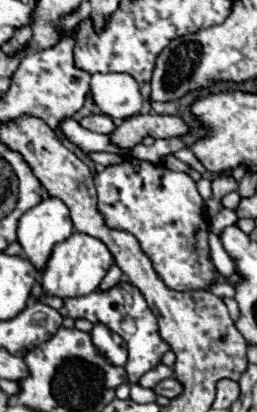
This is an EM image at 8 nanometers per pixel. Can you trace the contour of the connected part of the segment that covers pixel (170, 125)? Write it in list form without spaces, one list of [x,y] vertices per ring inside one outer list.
[[[136,114],[132,118],[126,118],[114,132],[112,142],[120,148],[132,148],[142,142],[144,136],[152,138],[174,138],[174,136],[186,136],[190,132],[190,126],[180,116],[168,116],[168,114]]]

